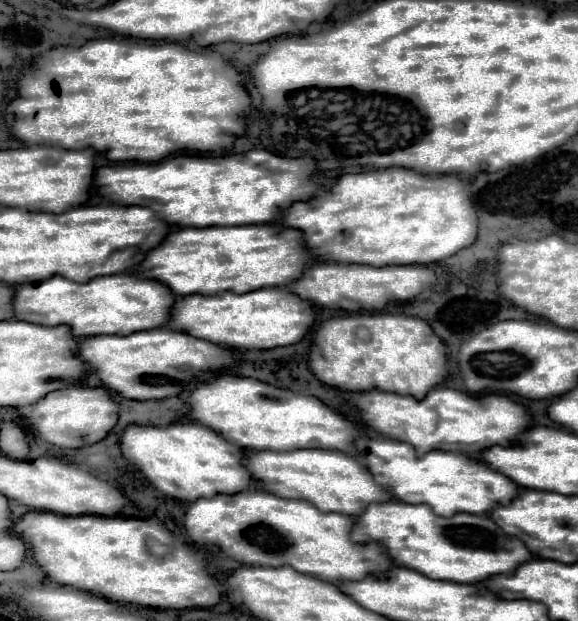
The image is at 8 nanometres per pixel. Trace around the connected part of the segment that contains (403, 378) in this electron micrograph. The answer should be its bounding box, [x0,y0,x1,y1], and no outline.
[309,313,447,399]

